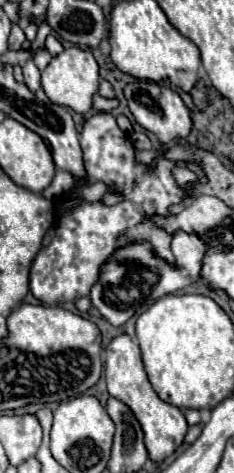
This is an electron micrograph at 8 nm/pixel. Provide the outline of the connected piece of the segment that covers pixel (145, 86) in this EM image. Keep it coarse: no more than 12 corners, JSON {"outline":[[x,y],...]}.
{"outline":[[132,80],[124,98],[162,144],[192,130],[188,106],[168,84]]}

